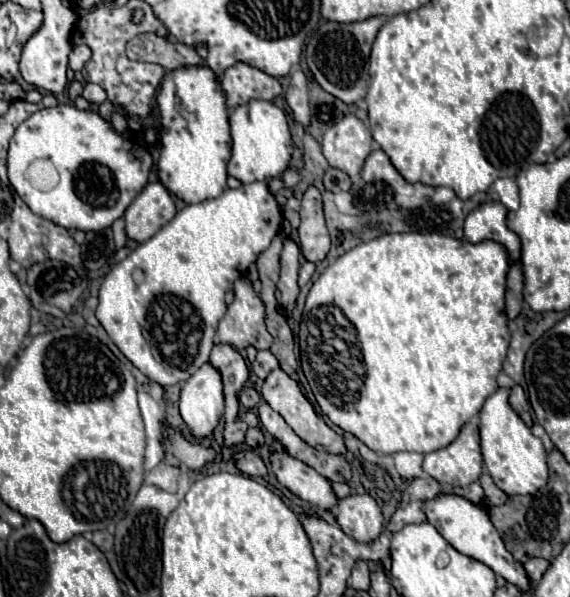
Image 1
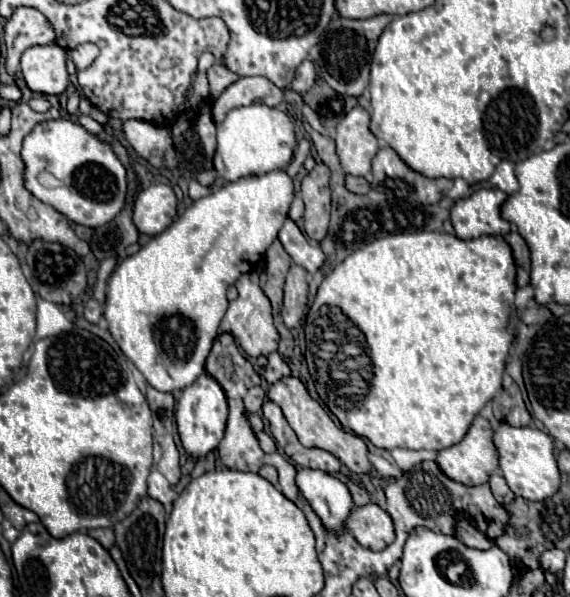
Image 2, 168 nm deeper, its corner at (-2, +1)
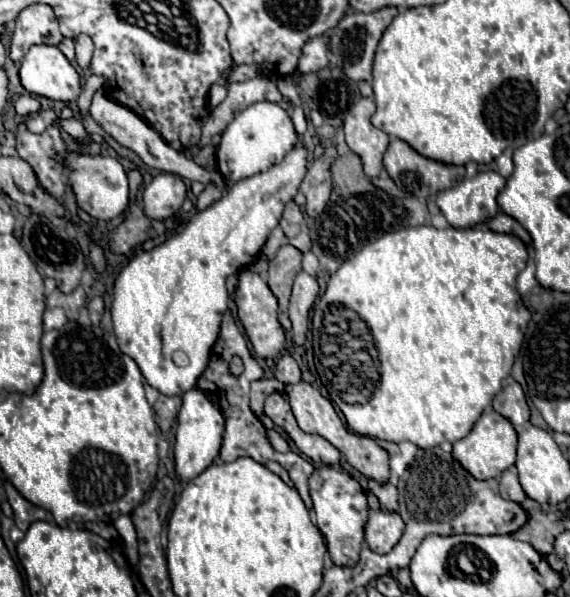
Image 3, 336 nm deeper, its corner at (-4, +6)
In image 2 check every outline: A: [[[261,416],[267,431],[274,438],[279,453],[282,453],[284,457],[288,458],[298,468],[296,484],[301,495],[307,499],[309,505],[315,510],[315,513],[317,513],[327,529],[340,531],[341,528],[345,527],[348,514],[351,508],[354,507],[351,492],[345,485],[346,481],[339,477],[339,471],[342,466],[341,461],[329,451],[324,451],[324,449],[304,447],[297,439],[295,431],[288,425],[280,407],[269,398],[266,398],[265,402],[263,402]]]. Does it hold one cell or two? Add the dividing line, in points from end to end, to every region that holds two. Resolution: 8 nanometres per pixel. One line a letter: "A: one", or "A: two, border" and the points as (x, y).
A: two, border (298, 468), (318, 468), (338, 475)

